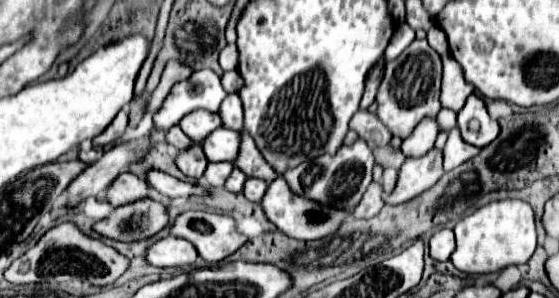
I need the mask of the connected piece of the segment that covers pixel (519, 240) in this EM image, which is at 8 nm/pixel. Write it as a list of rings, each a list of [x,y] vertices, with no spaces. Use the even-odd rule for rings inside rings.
[[[522,199],[492,201],[462,217],[456,227],[456,251],[450,261],[464,273],[494,273],[508,265],[526,263],[536,251],[536,219],[530,203]]]

